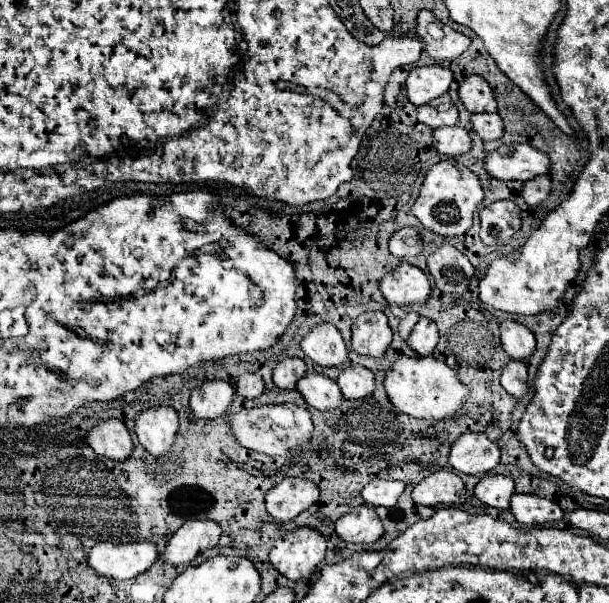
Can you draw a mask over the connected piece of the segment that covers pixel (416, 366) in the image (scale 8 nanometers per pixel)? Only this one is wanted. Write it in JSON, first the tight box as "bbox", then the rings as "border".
{"bbox":[383,356,469,420],"border":[[[399,356],[385,372],[383,386],[387,390],[389,400],[399,412],[427,420],[443,420],[445,416],[455,416],[469,396],[467,386],[459,382],[457,374],[445,362],[435,360],[433,356],[425,358]]]}

